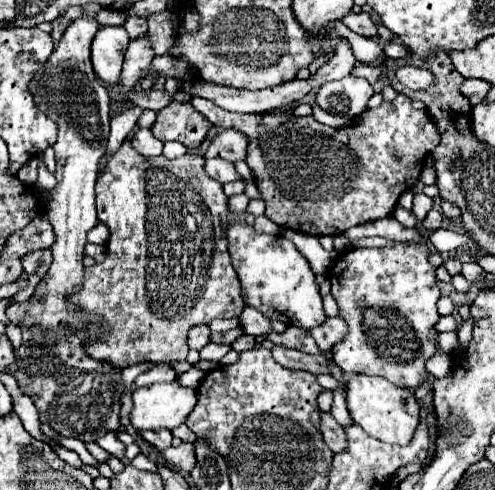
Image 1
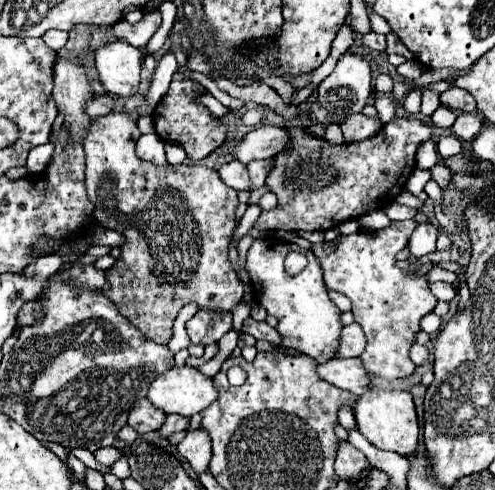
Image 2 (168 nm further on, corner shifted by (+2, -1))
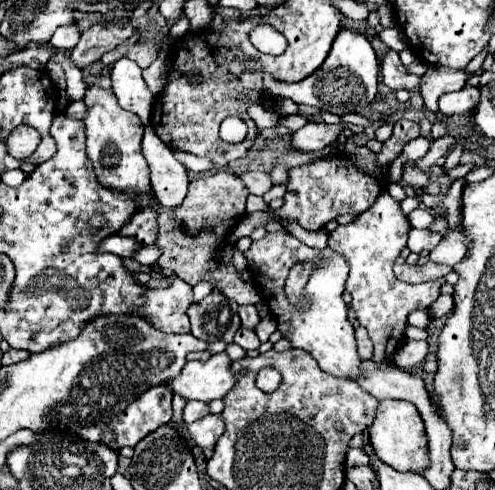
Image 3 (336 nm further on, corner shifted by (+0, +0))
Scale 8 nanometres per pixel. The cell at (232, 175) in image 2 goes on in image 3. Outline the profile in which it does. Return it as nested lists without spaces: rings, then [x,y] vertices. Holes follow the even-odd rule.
[[[252,171],[252,173],[244,173],[240,175],[246,189],[252,193],[252,195],[264,195],[270,187],[272,187],[272,179],[270,175],[266,173],[260,173],[260,171]]]

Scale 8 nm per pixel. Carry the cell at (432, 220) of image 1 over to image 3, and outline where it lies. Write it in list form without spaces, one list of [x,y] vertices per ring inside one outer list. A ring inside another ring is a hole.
[[[410,229],[408,237],[408,249],[412,253],[422,253],[422,251],[432,251],[440,243],[442,235],[434,231],[422,231],[422,229]]]

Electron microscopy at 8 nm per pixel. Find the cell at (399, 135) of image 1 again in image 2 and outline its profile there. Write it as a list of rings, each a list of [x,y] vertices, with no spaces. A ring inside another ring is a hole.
[[[394,116],[388,124],[380,128],[378,134],[350,144],[330,144],[324,138],[312,136],[308,128],[304,126],[290,126],[286,132],[290,134],[290,140],[286,142],[284,150],[274,156],[274,168],[270,170],[266,178],[266,186],[270,192],[278,196],[278,206],[274,210],[262,212],[254,224],[258,230],[320,230],[326,232],[330,228],[338,228],[346,220],[360,218],[364,214],[370,214],[374,210],[386,208],[396,200],[400,192],[404,192],[404,186],[416,168],[416,152],[422,142],[432,138],[432,122],[424,122],[414,116]]]

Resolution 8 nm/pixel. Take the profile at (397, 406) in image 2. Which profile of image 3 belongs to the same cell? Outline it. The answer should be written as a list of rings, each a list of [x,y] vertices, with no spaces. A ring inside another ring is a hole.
[[[382,401],[378,405],[378,413],[374,423],[368,427],[370,431],[370,445],[374,447],[374,453],[380,461],[390,465],[396,471],[402,473],[422,473],[428,465],[428,439],[424,431],[424,423],[420,413],[414,409],[414,405],[406,401]]]

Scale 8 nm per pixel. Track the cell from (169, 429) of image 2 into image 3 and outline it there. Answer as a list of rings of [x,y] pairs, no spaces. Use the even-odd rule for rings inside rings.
[[[188,401],[188,405],[184,407],[184,421],[186,423],[194,423],[202,417],[206,417],[210,413],[210,405],[202,403],[202,401]]]

